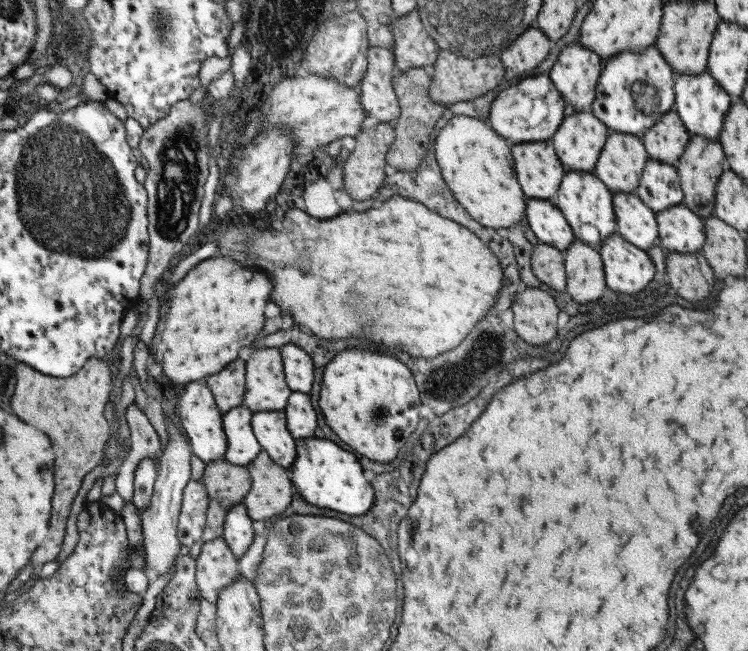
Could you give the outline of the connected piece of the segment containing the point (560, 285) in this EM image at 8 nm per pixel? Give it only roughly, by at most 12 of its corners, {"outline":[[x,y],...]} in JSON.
{"outline":[[539,242],[531,269],[544,284],[567,290],[563,251]]}

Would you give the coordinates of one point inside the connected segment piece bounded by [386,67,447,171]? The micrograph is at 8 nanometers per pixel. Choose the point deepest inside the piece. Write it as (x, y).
(418, 115)

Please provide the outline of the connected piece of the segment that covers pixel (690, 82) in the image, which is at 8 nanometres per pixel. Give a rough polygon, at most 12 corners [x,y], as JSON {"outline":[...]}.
{"outline":[[708,72],[675,76],[673,110],[717,140],[730,95]]}

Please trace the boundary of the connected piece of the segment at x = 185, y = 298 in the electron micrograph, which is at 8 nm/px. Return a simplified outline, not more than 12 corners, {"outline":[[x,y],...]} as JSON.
{"outline":[[220,255],[162,302],[160,381],[218,374],[264,328],[272,282]]}

